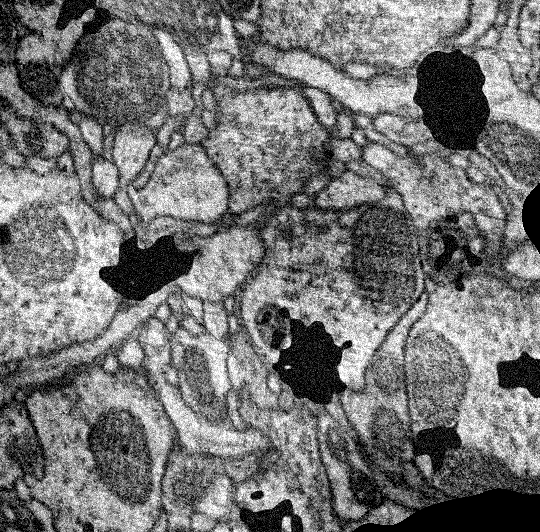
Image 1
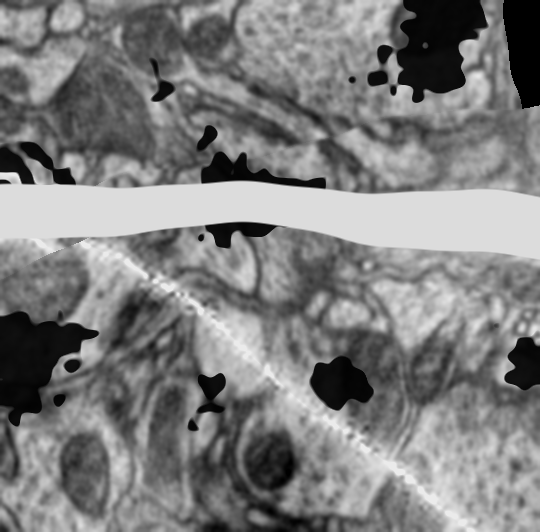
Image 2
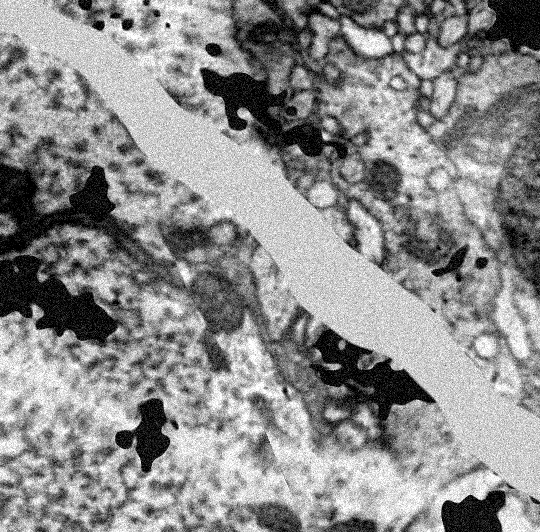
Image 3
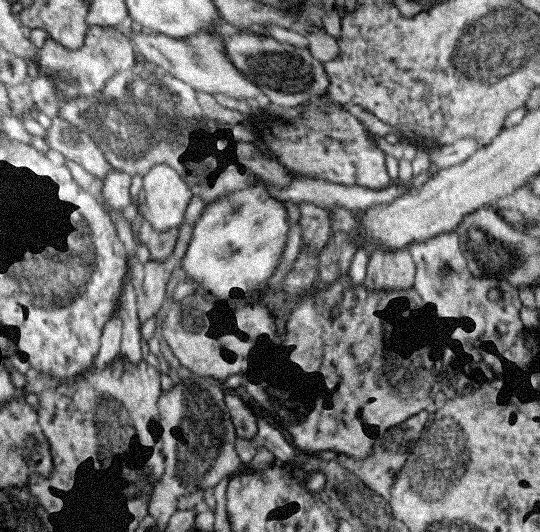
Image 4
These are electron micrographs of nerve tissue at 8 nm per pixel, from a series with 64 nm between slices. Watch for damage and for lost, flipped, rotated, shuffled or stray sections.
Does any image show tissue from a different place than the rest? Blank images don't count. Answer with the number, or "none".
3

